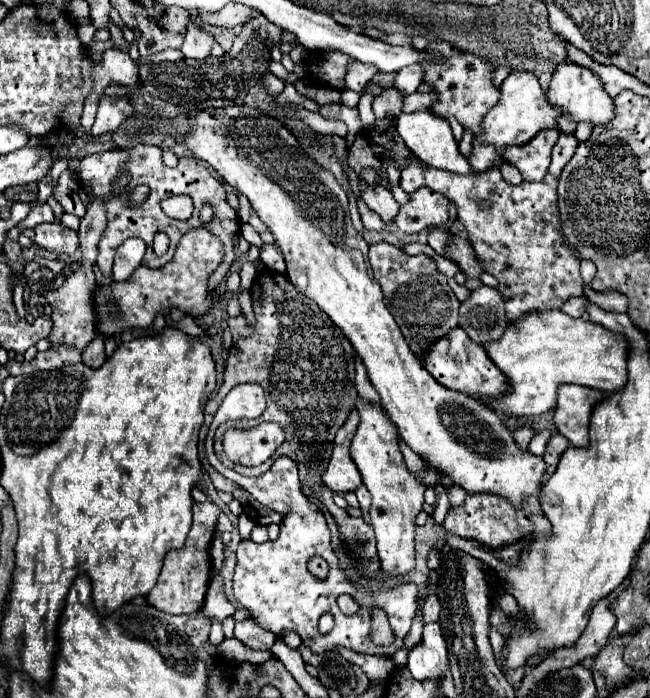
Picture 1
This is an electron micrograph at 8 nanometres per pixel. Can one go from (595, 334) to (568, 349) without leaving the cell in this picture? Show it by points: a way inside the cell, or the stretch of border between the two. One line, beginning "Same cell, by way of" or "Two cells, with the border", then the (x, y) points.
Same cell, by way of (585, 345)

